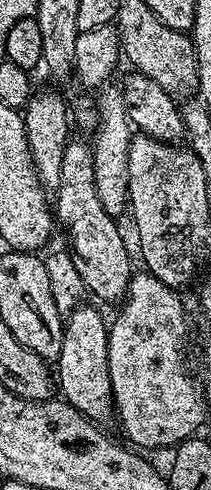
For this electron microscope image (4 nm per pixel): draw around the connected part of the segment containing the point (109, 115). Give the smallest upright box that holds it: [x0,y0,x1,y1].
[93,85,134,220]

